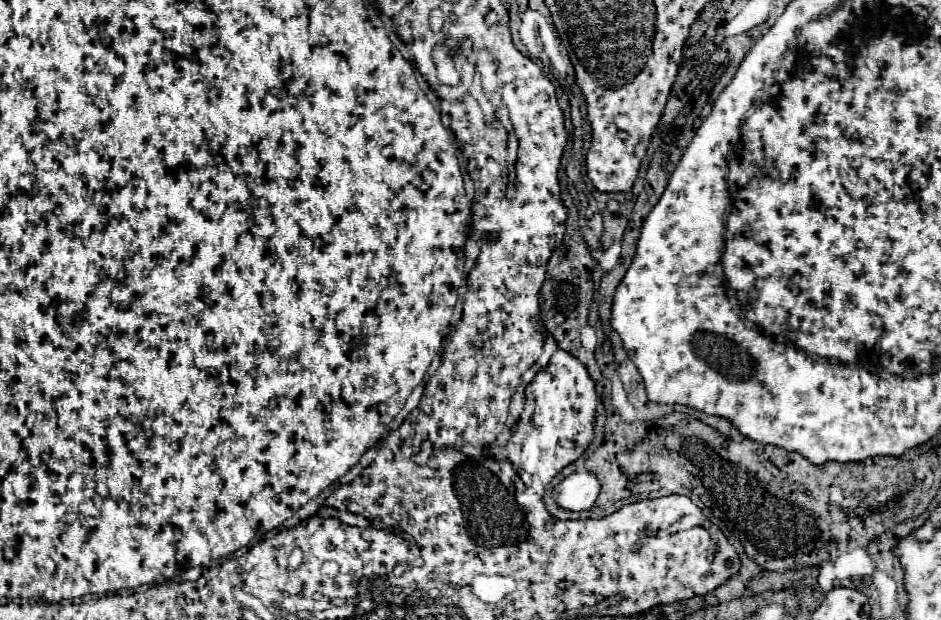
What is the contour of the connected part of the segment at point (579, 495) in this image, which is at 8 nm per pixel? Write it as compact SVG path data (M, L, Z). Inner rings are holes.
M582 471L568 475L554 487L554 501L558 503L558 507L568 511L588 511L592 509L598 493L600 483L596 475Z

